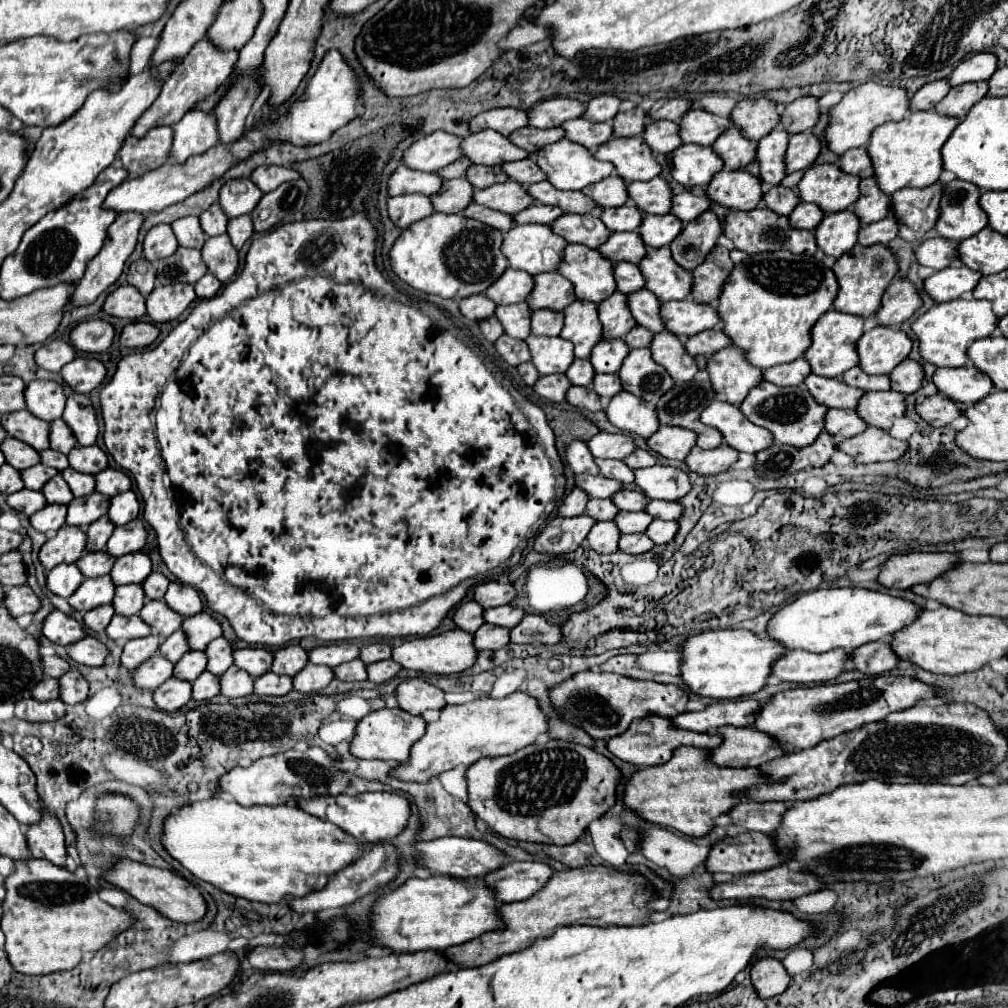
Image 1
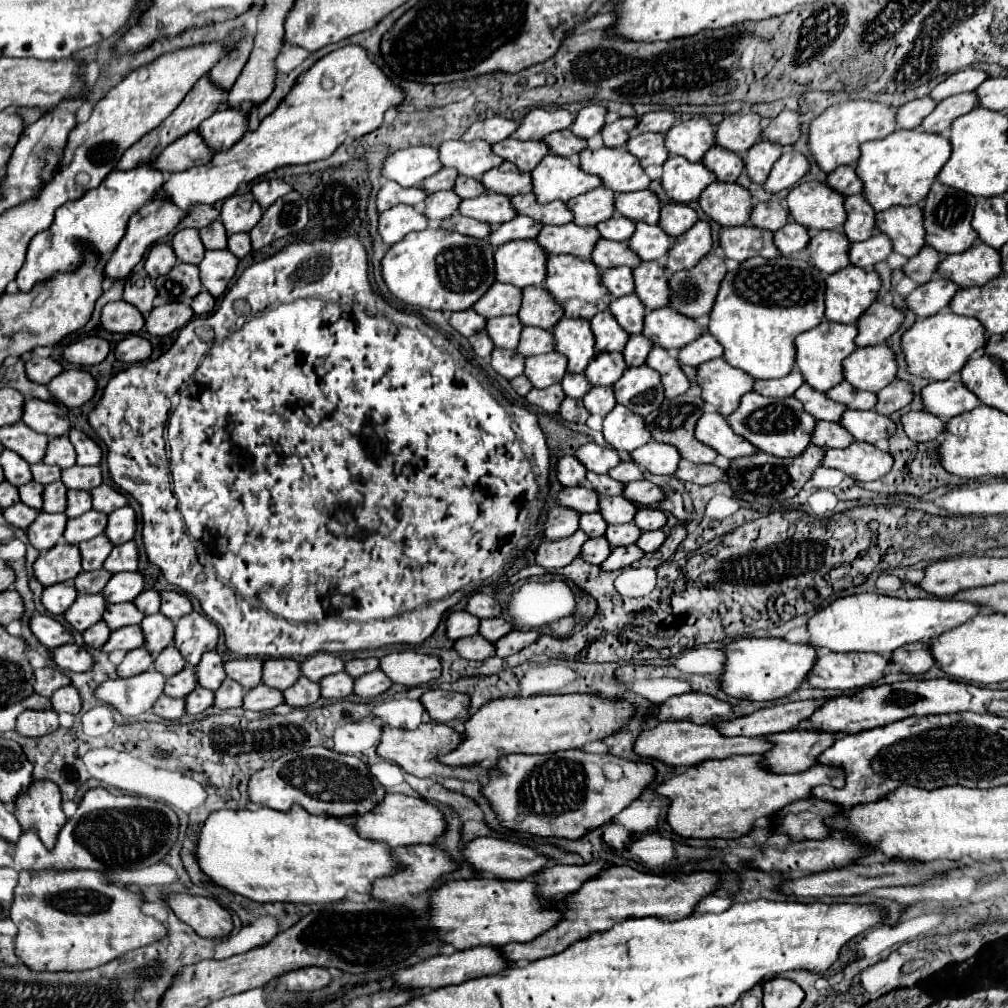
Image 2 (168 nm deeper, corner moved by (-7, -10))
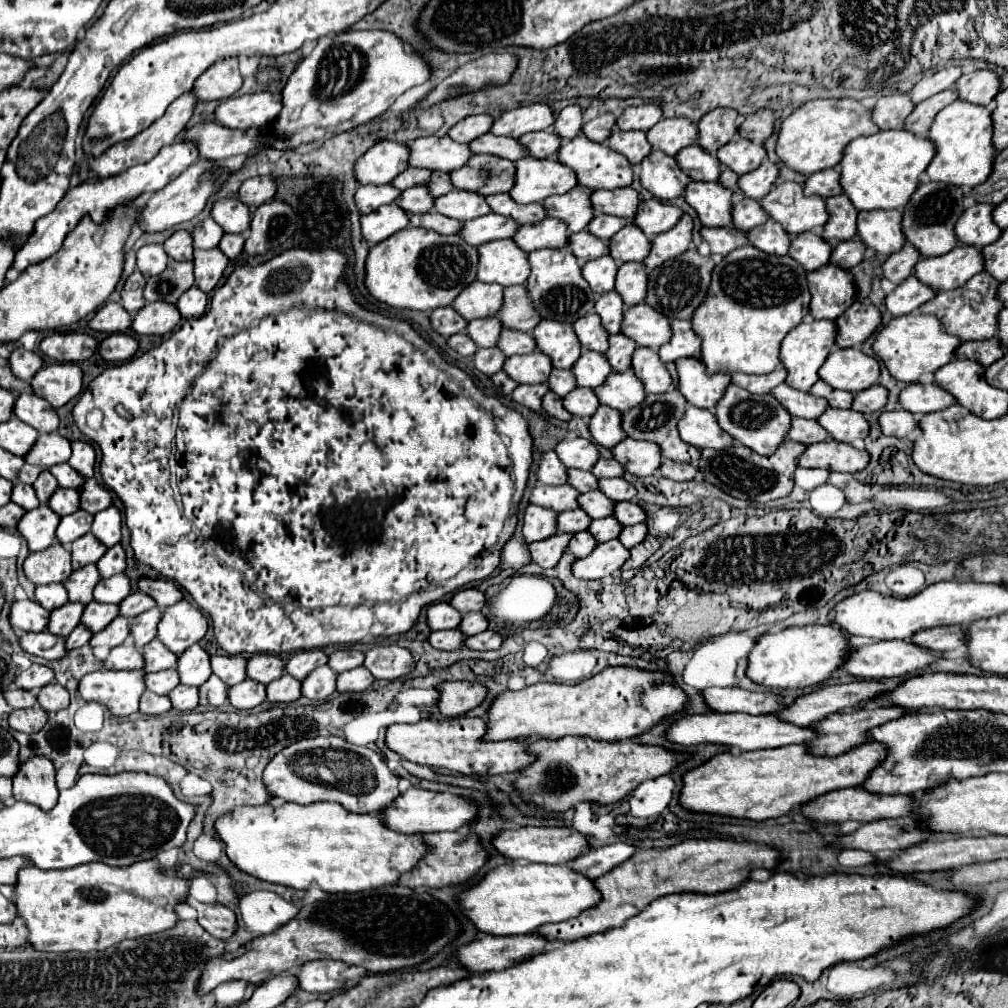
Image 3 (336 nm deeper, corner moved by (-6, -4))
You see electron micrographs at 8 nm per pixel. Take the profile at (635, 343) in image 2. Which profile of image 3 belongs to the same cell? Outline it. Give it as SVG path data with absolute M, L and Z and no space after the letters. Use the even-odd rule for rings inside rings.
M622 333L610 335L608 337L608 343L610 343L610 347L604 353L604 357L612 365L612 369L614 371L626 371L626 369L630 369L632 353L634 353L636 345L630 343L630 339L626 339Z

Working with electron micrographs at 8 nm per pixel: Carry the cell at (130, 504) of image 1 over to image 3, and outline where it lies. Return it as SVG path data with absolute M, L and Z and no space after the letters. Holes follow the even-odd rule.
M110 505L108 509L96 513L90 533L92 533L100 543L104 543L106 547L112 547L112 545L120 543L120 539L122 539L120 527L122 527L120 511L118 511L114 505Z

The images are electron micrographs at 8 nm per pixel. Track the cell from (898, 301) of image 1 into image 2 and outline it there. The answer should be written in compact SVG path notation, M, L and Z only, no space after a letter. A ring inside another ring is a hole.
M875 301L863 317L857 321L859 335L855 343L859 347L881 345L885 343L905 321L905 313L893 305L885 305L883 301Z

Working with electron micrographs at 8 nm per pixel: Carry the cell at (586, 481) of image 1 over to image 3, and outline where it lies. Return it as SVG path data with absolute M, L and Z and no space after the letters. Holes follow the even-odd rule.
M536 485L530 495L530 503L552 509L556 513L578 507L578 491L570 485Z

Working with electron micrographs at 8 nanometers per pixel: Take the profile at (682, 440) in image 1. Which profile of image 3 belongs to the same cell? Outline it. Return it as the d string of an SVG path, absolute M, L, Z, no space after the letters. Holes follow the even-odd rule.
M622 439L616 447L612 447L612 457L622 463L624 471L636 477L648 477L654 475L662 463L660 449L656 443L648 441L634 441L634 439Z

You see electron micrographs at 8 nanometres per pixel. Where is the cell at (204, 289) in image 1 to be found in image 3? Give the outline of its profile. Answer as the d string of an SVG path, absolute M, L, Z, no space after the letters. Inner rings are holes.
M190 287L180 295L176 307L184 319L196 319L206 311L206 303L208 303L208 295L202 293L198 287Z

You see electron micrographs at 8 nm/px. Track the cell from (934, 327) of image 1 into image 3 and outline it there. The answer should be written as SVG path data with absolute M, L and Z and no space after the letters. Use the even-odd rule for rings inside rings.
M918 311L902 317L892 317L890 323L876 335L872 345L874 353L886 363L890 375L896 381L914 383L922 373L934 373L942 365L950 363L954 349L958 347L958 337L944 333L940 321L934 315L922 315Z

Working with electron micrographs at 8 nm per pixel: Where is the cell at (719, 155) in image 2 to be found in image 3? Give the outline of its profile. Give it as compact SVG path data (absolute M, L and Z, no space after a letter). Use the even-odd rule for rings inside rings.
M698 145L684 147L674 159L692 181L716 181L720 175L720 163L716 155L702 151Z

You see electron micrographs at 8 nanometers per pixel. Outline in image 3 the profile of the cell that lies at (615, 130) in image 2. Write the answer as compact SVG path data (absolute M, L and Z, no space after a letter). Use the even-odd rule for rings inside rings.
M600 113L596 119L584 123L582 135L586 135L592 141L602 143L602 141L608 139L608 135L610 135L610 131L612 131L614 125L616 125L616 117L612 113Z

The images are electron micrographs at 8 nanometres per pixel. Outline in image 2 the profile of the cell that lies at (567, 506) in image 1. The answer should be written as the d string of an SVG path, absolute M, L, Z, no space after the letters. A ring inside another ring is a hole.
M553 507L545 523L545 539L563 539L579 529L579 513L567 507Z

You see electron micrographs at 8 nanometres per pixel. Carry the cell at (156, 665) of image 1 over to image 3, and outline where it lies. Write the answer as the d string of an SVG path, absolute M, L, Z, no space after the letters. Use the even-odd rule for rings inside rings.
M100 669L96 673L88 673L80 679L78 693L84 701L94 701L106 705L108 711L116 717L126 717L138 711L138 701L144 693L144 671L108 671Z

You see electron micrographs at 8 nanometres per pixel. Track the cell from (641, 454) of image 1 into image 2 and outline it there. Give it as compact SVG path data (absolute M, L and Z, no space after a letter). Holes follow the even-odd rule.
M619 463L615 469L609 471L609 475L621 483L631 483L637 479L643 479L643 471L635 463Z

